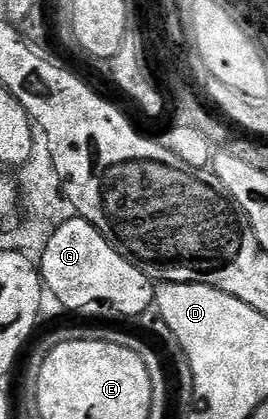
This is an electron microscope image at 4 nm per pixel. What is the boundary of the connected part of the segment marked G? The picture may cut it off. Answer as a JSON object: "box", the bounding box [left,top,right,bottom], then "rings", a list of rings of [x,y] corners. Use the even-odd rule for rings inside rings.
{"box":[39,217,155,318],"rings":[[[71,217],[61,226],[56,227],[53,235],[45,242],[39,254],[39,269],[41,280],[46,291],[53,293],[53,298],[65,310],[89,310],[92,306],[106,306],[113,314],[121,318],[137,318],[145,309],[155,302],[155,283],[142,270],[135,268],[115,248],[111,248],[86,218]]]}

